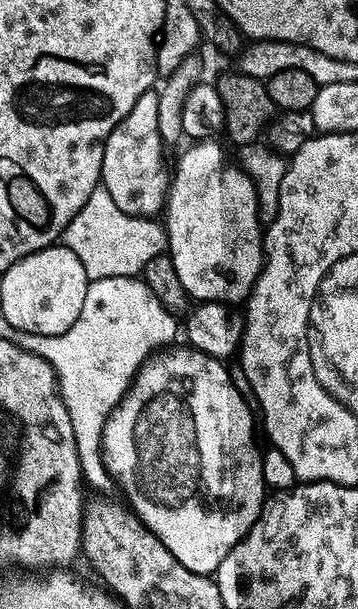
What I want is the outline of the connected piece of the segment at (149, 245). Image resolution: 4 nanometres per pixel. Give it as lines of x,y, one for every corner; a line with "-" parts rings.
99,184
89,195
88,202
74,215
66,227
64,244
82,262
89,278
126,277
139,275
154,257
167,249
165,227
155,219
130,216
116,206
108,190

